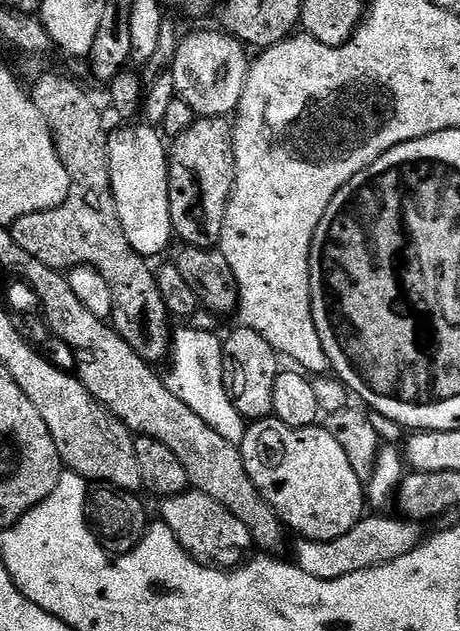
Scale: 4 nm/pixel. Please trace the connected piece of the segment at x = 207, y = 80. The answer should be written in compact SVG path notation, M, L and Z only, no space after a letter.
M199 31L178 42L175 58L171 61L171 80L178 98L184 99L188 107L200 118L221 119L238 108L250 67L248 50L238 39L226 33Z

